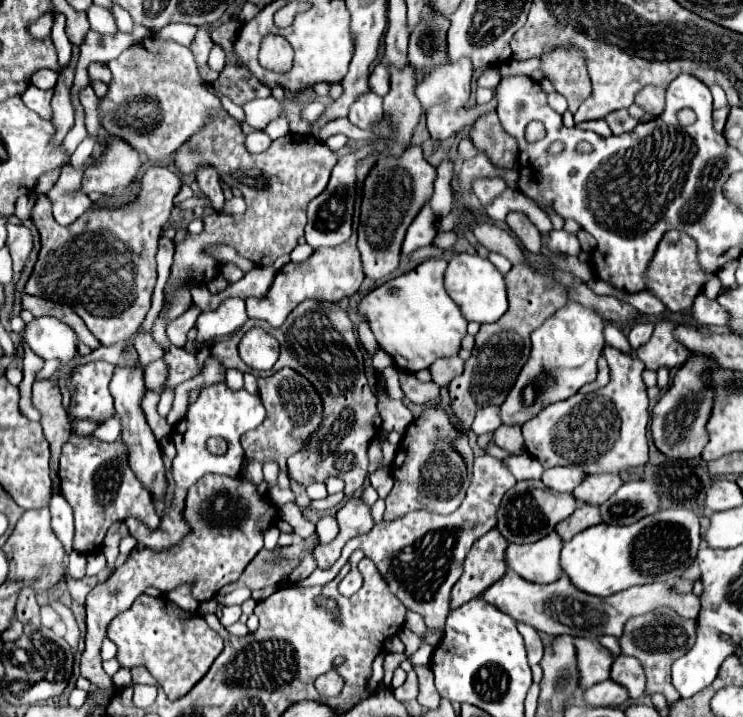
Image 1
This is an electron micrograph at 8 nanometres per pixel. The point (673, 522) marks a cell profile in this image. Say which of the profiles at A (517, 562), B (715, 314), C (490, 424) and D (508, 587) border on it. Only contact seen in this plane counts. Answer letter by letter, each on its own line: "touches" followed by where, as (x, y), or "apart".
A: touches (559, 558)
B: apart
C: apart
D: touches (613, 593)

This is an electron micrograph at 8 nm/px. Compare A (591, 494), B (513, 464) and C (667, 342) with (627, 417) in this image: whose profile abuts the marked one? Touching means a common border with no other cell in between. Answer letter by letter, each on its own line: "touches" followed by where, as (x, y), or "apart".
A: touches (605, 472)
B: touches (535, 458)
C: touches (640, 359)

